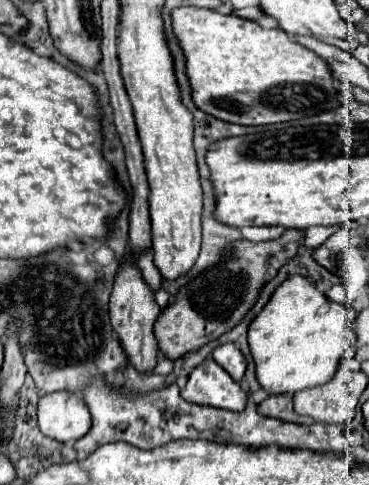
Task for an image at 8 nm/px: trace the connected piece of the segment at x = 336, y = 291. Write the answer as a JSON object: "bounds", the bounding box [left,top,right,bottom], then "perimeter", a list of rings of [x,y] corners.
{"bounds":[326,284,348,304],"perimeter":[[[334,284],[328,292],[326,292],[326,296],[330,298],[330,300],[334,300],[334,302],[340,302],[340,304],[348,304],[348,298],[346,298],[346,290],[344,290],[344,286],[342,284]]]}

